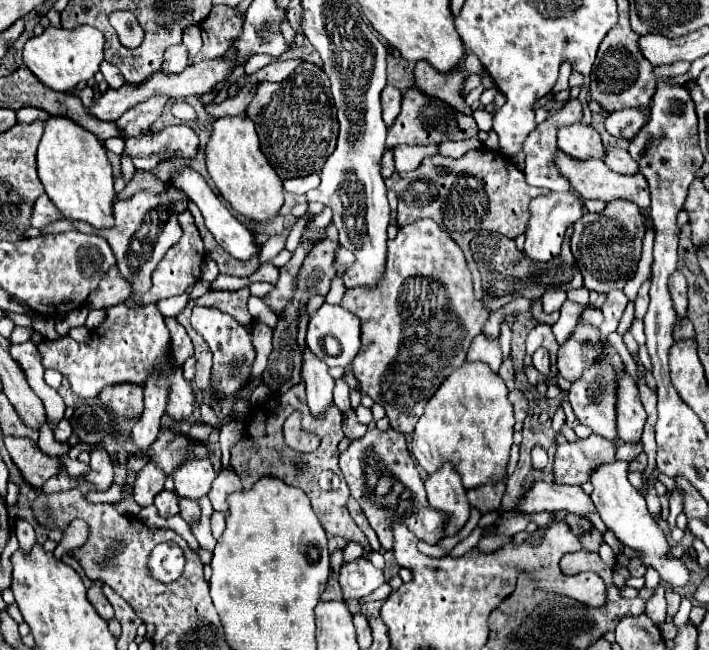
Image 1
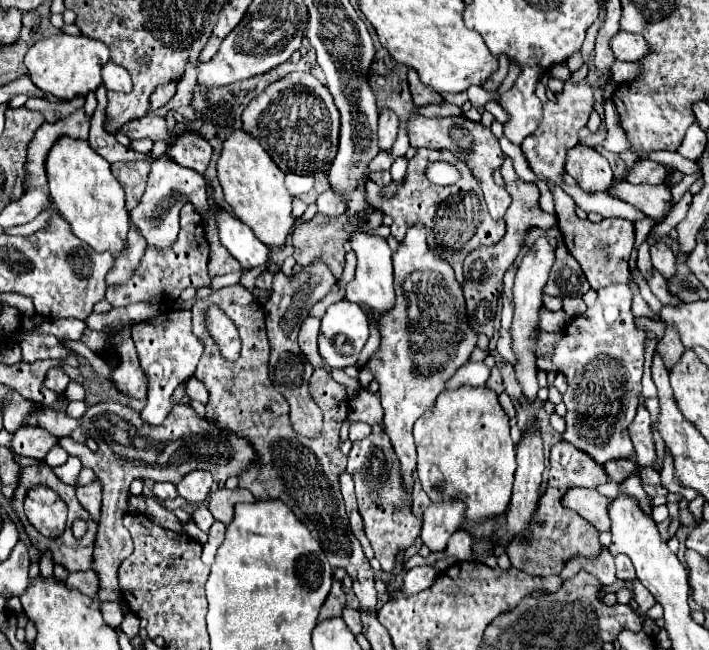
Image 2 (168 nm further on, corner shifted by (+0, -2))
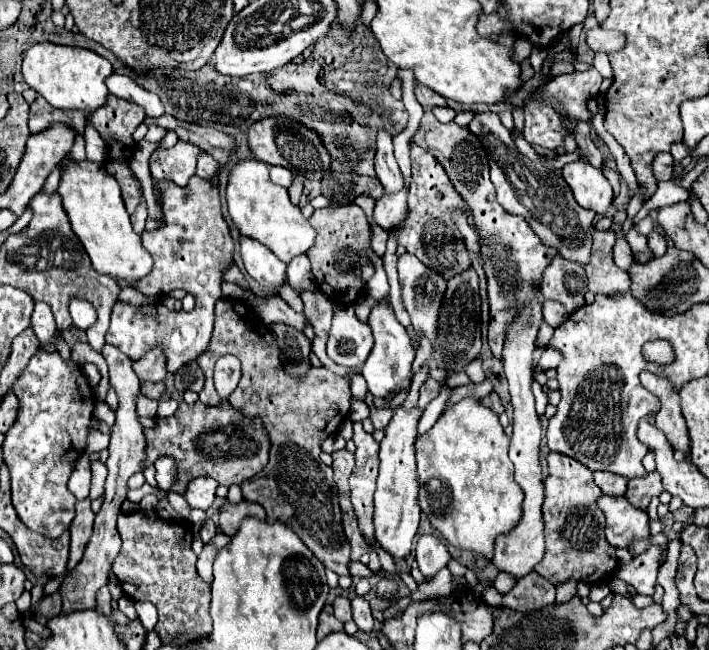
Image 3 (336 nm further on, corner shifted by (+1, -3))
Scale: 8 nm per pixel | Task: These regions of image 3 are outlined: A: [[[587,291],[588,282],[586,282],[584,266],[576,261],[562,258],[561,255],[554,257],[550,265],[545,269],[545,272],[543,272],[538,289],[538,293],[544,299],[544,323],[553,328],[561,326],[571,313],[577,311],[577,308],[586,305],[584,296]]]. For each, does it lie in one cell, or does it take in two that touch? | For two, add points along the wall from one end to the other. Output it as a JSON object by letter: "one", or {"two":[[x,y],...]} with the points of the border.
{"A":{"two":[[544,300],[558,300],[569,314]]}}

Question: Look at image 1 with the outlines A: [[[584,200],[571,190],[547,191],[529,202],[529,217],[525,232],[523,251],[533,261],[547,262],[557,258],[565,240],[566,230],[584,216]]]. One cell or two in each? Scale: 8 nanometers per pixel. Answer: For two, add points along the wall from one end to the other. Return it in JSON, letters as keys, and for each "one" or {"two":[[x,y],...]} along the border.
{"A":"one"}

